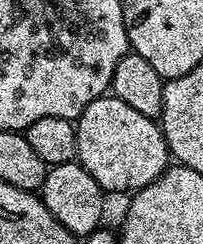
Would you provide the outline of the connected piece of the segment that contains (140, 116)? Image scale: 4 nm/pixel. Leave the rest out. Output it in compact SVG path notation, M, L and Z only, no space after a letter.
M113 94L101 96L79 114L75 123L77 161L97 181L105 193L127 191L134 193L149 185L169 166L167 142L163 128L145 113L137 113Z

